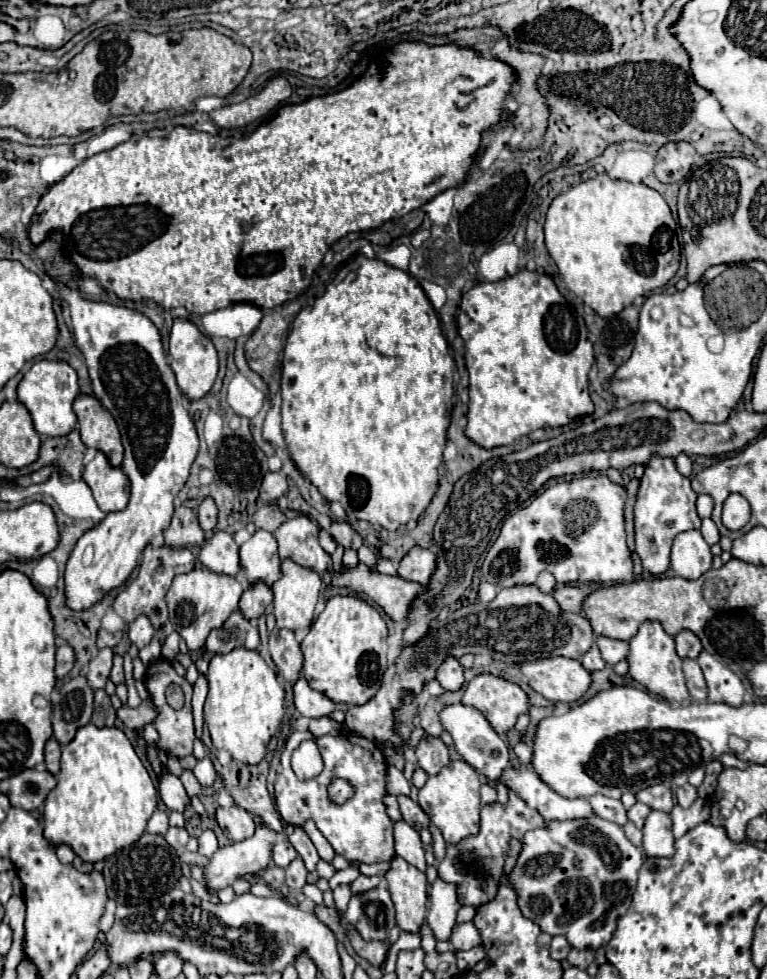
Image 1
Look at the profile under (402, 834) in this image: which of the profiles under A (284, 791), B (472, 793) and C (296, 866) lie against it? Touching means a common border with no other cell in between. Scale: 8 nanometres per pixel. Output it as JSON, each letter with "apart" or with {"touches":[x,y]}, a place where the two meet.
{"A":{"touches":[393,839]},"B":"apart","C":"apart"}

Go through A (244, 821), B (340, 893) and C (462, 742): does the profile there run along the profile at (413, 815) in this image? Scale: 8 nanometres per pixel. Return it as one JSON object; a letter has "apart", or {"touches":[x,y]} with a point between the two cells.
{"A":"apart","B":"apart","C":"apart"}

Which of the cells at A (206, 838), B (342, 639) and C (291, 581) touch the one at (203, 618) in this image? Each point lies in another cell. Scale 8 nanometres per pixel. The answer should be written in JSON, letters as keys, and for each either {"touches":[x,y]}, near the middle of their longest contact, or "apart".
{"A":"apart","B":"apart","C":"apart"}

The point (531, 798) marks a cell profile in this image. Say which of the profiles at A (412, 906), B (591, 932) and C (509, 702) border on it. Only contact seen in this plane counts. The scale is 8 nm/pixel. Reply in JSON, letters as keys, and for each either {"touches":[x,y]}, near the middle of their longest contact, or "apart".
{"A":"apart","B":{"touches":[569,819]},"C":"apart"}

